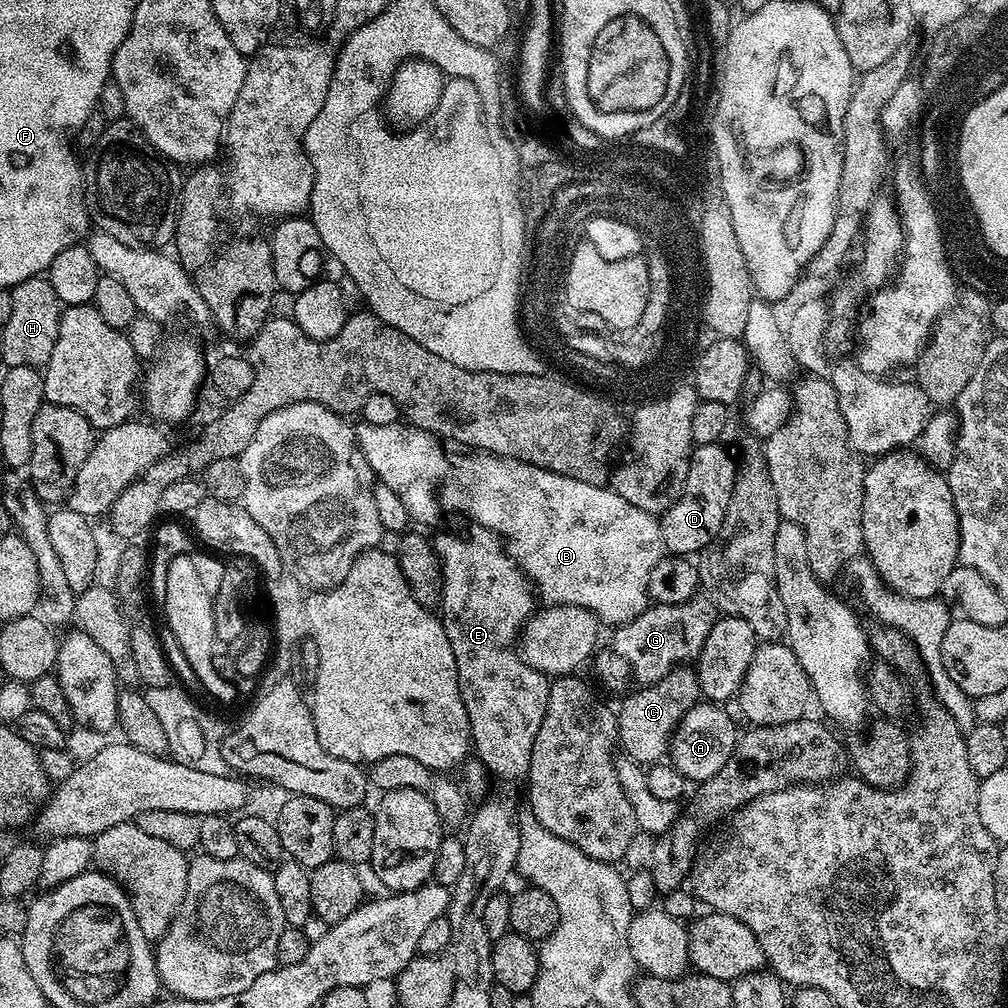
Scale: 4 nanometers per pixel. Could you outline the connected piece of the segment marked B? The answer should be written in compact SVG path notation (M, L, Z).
M360 422L355 425L355 429L356 444L362 450L368 465L372 467L372 472L376 475L377 481L390 486L390 490L394 490L394 494L398 494L398 498L402 498L402 506L406 506L409 517L415 523L416 520L420 524L434 523L440 516L440 496L452 496L452 508L454 511L461 512L464 516L469 516L469 521L472 524L480 524L483 528L488 528L502 538L502 543L508 555L515 560L516 565L522 569L524 575L534 585L537 597L545 605L569 604L570 606L585 608L596 613L596 619L604 626L608 626L608 624L612 624L611 626L625 624L634 618L638 618L638 614L642 614L649 608L648 583L650 582L650 570L654 570L654 566L658 566L658 562L666 554L662 524L653 513L638 510L638 506L630 506L630 502L626 502L626 498L622 498L617 492L612 491L611 487L599 488L598 486L590 486L587 482L578 482L578 478L563 476L557 472L551 472L545 468L515 460L509 456L494 456L482 451L477 451L475 454L464 454L468 456L456 456L451 460L448 457L447 450L444 449L447 447L442 443L439 436L435 436L433 432L427 432L421 428L411 427L404 422L397 422L390 426L370 426Z

